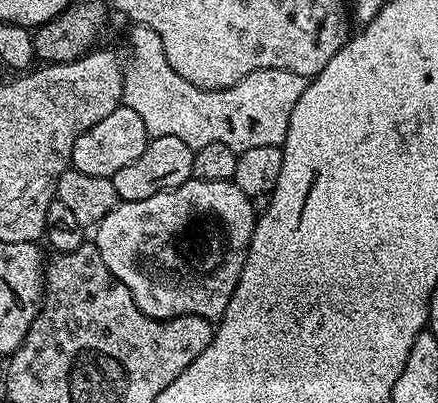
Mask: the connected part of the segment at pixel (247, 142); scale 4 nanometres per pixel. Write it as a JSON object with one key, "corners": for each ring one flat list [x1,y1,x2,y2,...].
{"corners":[[140,25,132,28,129,43,133,48,129,51,129,63,124,64,123,89,121,101,127,109,135,109,143,120,150,137,179,137,195,152,203,149,203,145,222,143,238,153,247,149,259,149,263,145,280,147,287,137,287,125,291,121,291,109,295,109,295,101,303,97,306,76,291,73,287,69,259,69,247,77,243,77,235,85,224,87,218,91,204,91,202,87,191,85,191,81,183,81,175,69,167,61,163,53,163,41,159,41,159,33,155,29,147,29]]}

